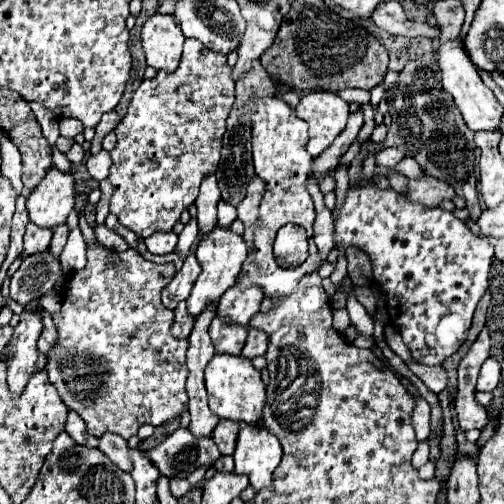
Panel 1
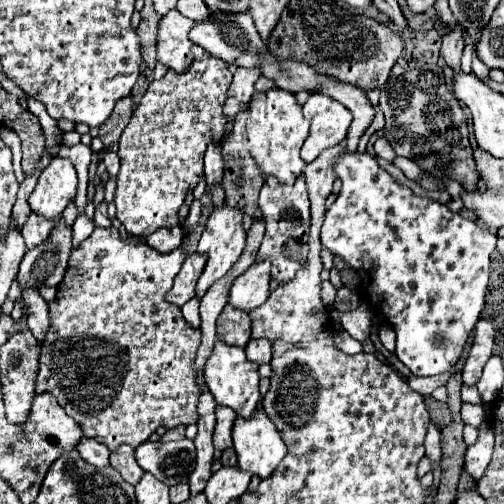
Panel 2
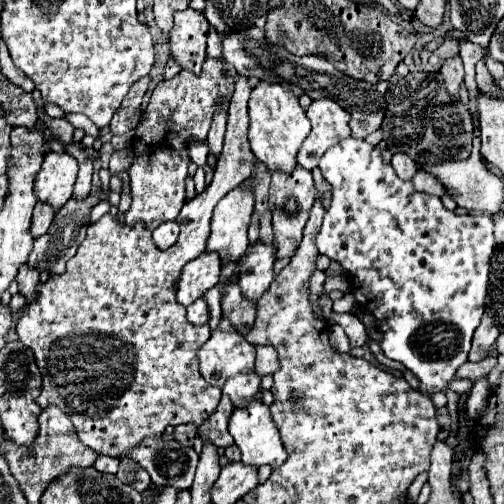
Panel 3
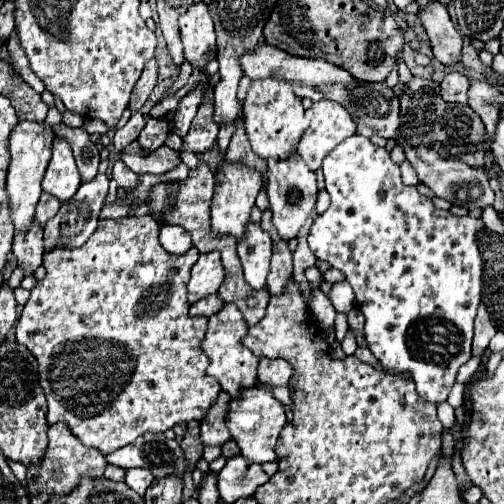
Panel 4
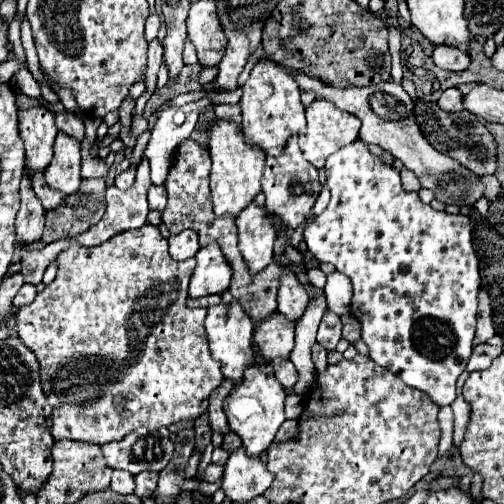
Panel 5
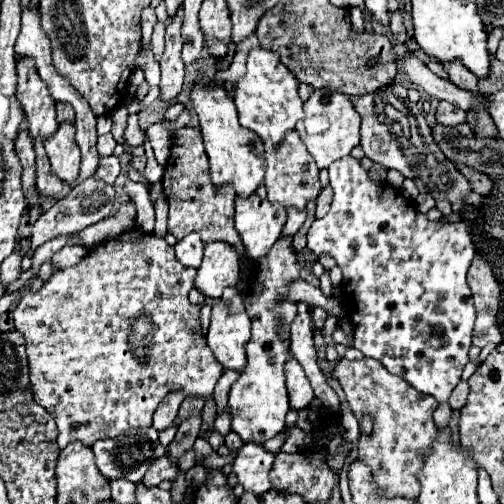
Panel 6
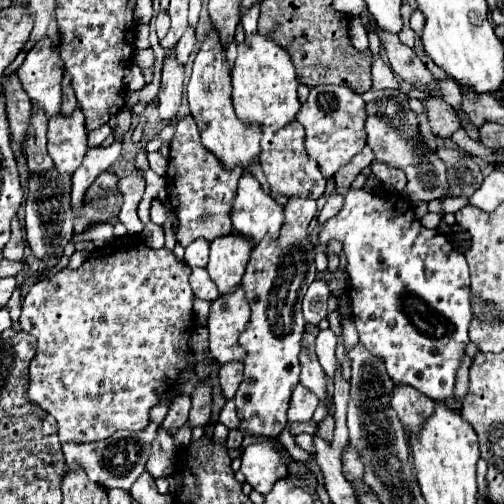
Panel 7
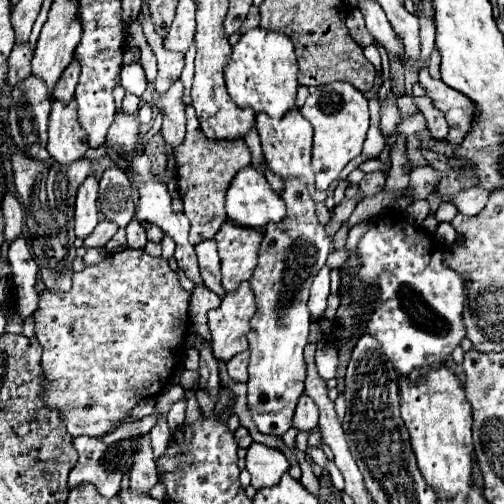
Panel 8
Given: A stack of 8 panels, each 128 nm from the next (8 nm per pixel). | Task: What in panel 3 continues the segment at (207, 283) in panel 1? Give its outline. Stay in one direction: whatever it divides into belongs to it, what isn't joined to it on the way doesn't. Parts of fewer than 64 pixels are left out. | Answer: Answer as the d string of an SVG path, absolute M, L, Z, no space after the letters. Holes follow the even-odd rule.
M252 188L230 190L214 208L212 228L208 238L208 252L218 252L222 260L238 260L248 242L248 224L254 212L254 192Z

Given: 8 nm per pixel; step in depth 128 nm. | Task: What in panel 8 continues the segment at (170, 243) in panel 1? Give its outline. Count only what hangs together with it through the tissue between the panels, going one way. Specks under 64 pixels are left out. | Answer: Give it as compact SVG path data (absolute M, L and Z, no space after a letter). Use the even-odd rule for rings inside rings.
M204 240L196 244L196 254L200 262L200 274L204 280L204 286L218 294L220 298L226 296L226 290L222 286L222 274L220 274L220 256L216 248L216 240Z

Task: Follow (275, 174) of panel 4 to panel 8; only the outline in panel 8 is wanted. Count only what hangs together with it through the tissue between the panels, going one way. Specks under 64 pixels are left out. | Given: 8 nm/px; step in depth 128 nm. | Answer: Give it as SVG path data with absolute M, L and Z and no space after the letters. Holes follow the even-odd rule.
M294 106L290 112L286 112L280 119L272 118L270 114L260 112L256 114L256 129L262 142L264 158L268 168L278 174L282 180L286 178L304 178L310 184L310 192L314 196L315 202L324 202L327 192L316 192L314 180L312 180L312 164L310 164L310 154L312 154L312 124L300 114L300 108Z

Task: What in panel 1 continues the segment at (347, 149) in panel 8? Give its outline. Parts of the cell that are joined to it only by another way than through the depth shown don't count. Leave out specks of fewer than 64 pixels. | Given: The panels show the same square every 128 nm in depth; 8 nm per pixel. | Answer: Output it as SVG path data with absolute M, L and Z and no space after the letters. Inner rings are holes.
M312 92L300 98L296 114L310 124L310 140L306 150L312 158L316 158L346 128L350 110L348 102L332 92Z

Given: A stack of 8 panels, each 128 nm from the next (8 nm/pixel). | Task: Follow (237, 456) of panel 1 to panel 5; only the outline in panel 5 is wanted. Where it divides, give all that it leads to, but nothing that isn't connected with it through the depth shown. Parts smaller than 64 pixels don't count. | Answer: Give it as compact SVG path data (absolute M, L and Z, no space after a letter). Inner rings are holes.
M264 360L246 366L242 382L234 386L234 390L226 396L224 412L228 416L228 426L242 438L242 444L250 456L260 456L260 452L264 452L272 444L278 428L286 420L284 398L286 390L276 380L270 364Z

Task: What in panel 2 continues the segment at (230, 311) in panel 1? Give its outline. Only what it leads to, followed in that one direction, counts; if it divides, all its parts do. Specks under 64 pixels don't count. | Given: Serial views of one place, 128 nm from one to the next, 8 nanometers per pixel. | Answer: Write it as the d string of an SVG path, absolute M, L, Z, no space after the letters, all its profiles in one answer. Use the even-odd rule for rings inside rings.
M270 260L254 262L244 274L240 274L230 290L230 304L250 312L262 306L270 294Z

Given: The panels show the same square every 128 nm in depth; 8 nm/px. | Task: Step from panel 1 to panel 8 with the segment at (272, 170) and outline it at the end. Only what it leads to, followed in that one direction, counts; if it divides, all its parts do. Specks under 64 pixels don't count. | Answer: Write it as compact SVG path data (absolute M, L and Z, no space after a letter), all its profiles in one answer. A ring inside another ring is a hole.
M264 28L246 30L224 68L226 88L238 106L250 106L254 112L266 112L272 118L282 118L296 102L298 88L298 64L294 56L292 40L282 32L270 32Z

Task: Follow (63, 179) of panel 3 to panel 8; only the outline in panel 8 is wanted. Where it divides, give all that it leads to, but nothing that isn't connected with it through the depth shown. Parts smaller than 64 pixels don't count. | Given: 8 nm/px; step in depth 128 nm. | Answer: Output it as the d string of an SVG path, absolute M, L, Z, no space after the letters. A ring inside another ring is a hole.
M54 100L48 122L48 152L60 164L72 164L88 150L86 132L78 124L76 100L62 104Z

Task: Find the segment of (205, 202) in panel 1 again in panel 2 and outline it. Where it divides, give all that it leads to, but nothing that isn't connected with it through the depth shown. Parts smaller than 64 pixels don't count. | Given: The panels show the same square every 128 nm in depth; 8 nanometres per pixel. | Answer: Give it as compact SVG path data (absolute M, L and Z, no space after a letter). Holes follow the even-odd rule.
M210 142L204 156L204 174L206 174L208 188L216 186L222 180L222 172L224 172L224 160L222 160L220 142Z

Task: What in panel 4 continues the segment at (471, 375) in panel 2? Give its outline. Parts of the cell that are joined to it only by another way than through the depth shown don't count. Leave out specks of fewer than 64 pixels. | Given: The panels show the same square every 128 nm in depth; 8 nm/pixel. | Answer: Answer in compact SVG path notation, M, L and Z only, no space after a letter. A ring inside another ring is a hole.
M480 304L478 308L478 316L474 322L474 344L472 344L472 354L474 356L482 356L488 348L488 342L492 340L492 336L496 334L496 328L490 320L490 314L486 310L484 304Z

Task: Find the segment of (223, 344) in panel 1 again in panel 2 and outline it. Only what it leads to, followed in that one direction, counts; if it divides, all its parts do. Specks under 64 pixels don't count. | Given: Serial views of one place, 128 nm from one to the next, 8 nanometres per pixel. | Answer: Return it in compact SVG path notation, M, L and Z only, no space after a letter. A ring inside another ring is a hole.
M226 304L222 314L218 316L218 338L224 338L224 342L228 342L228 344L246 346L250 340L248 312Z

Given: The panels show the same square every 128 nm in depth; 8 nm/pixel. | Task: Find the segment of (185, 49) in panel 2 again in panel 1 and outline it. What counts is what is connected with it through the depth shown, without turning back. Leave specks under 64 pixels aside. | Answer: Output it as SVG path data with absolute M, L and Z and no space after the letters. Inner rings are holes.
M154 14L142 28L142 46L148 66L174 72L180 64L184 34L172 14Z

